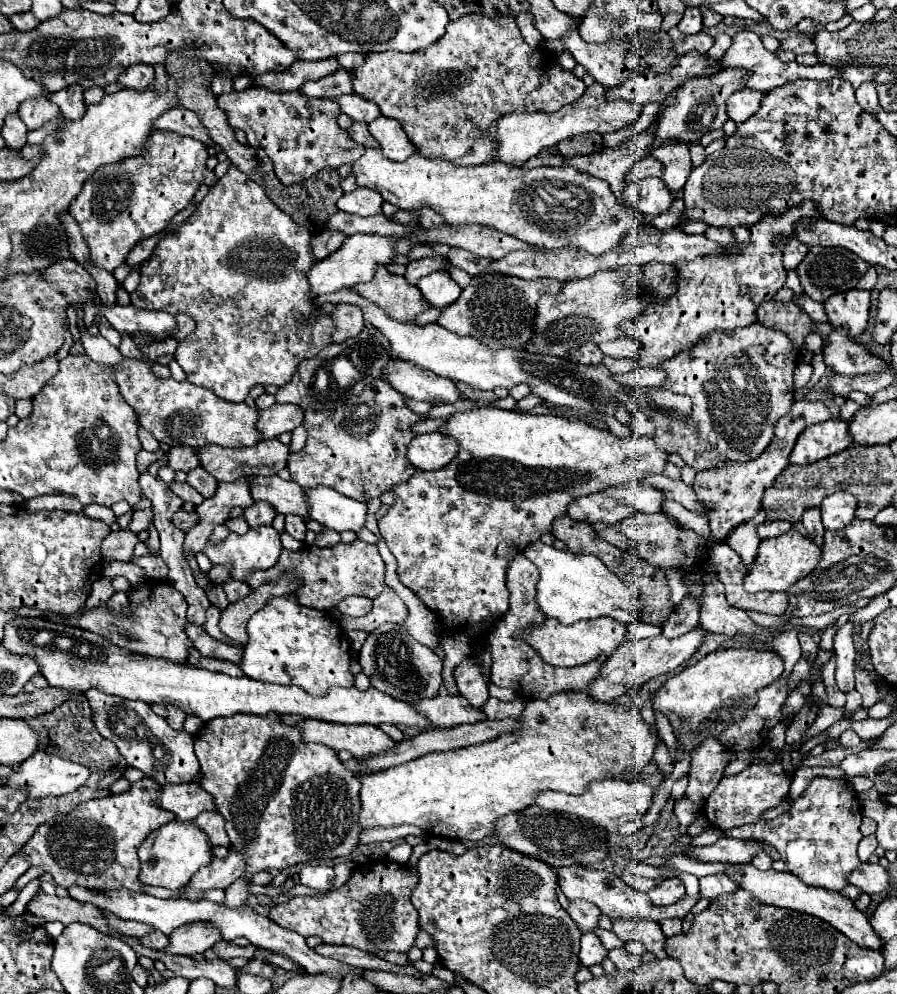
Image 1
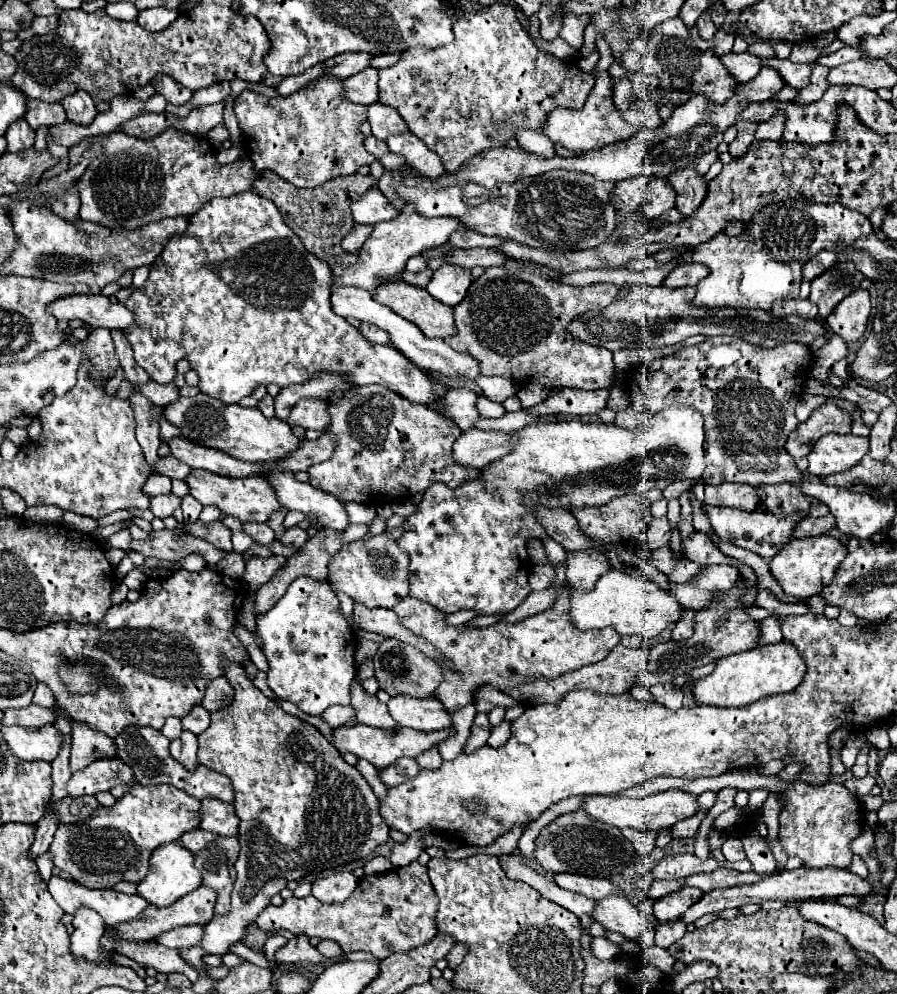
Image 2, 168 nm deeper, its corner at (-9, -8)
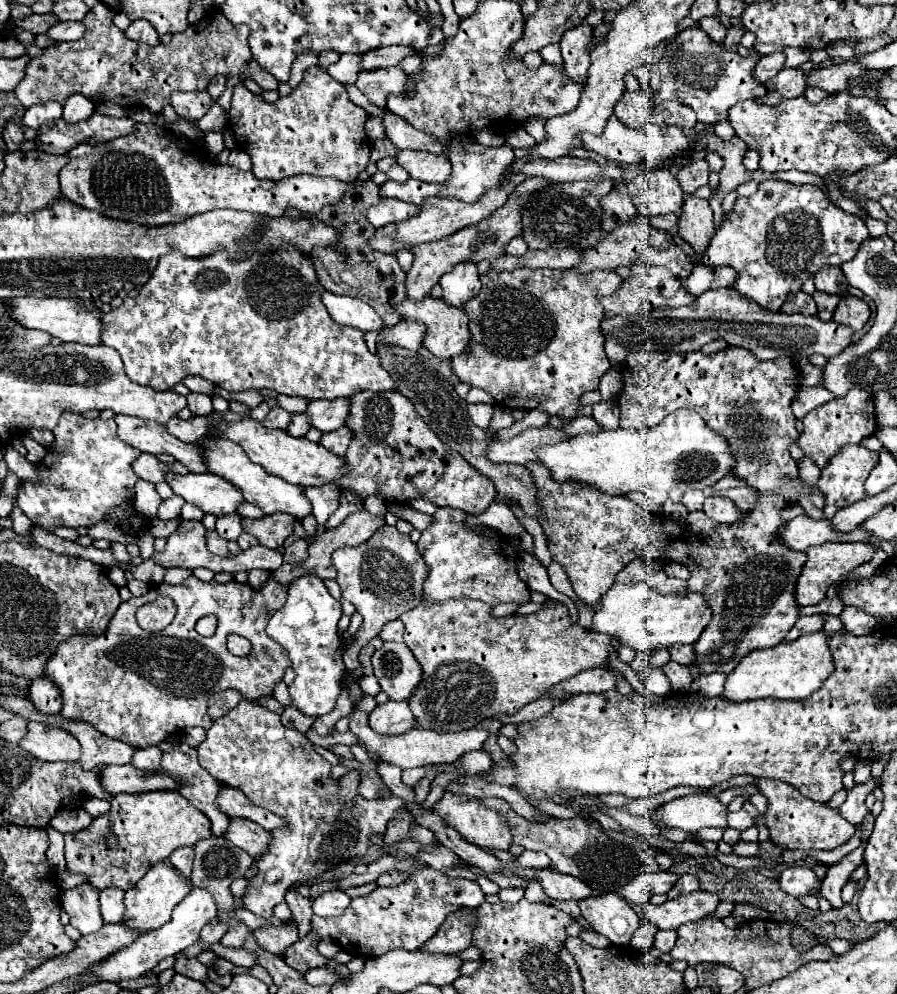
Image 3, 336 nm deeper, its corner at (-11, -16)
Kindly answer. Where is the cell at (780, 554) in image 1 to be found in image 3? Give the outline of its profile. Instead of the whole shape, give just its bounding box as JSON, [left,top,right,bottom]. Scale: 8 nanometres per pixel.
[796,542,876,606]

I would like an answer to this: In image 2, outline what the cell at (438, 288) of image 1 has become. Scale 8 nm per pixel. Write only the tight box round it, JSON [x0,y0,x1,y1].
[426,268,470,306]

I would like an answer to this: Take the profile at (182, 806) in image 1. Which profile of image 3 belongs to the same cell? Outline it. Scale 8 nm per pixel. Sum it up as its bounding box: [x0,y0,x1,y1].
[224,820,272,858]

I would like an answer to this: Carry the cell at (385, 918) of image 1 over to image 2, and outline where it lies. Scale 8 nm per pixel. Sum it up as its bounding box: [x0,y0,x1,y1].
[258,862,438,958]

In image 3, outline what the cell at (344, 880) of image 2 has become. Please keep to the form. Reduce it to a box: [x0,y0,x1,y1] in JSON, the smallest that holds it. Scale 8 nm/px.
[312,890,350,918]

